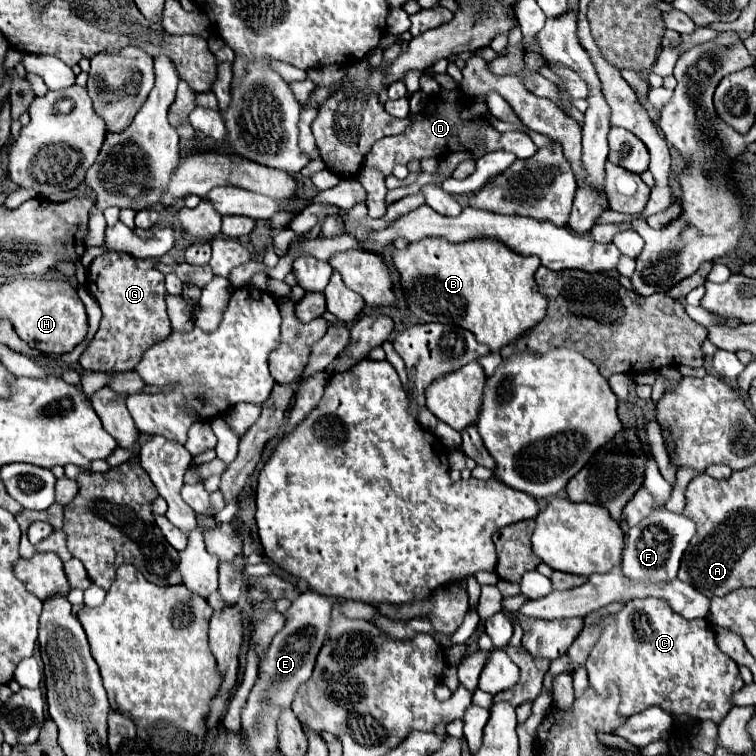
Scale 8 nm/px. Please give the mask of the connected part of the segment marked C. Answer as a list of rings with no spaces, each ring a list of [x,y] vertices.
[[[631,599],[619,613],[609,615],[603,623],[603,633],[591,655],[587,659],[587,675],[589,687],[607,697],[607,683],[619,685],[621,705],[617,715],[629,717],[633,713],[645,711],[651,705],[661,707],[669,715],[689,715],[697,721],[713,721],[721,723],[723,717],[733,707],[733,693],[743,687],[743,679],[739,675],[737,663],[731,661],[717,645],[715,633],[707,619],[685,619],[675,613],[663,599]]]

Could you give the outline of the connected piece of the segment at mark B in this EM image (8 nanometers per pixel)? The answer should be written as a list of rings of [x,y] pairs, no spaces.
[[[431,237],[411,243],[403,251],[395,249],[393,261],[401,275],[411,313],[425,323],[443,321],[469,329],[477,341],[489,345],[491,351],[499,351],[519,339],[547,313],[547,299],[539,293],[533,277],[539,259],[519,257],[495,241],[451,245],[449,241]]]

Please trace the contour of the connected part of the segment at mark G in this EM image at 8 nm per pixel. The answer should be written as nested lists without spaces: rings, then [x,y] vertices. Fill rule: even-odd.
[[[109,251],[87,269],[87,289],[99,301],[103,319],[79,363],[87,371],[133,371],[143,353],[171,333],[165,309],[165,275],[157,271],[159,257],[135,259],[127,253]]]

